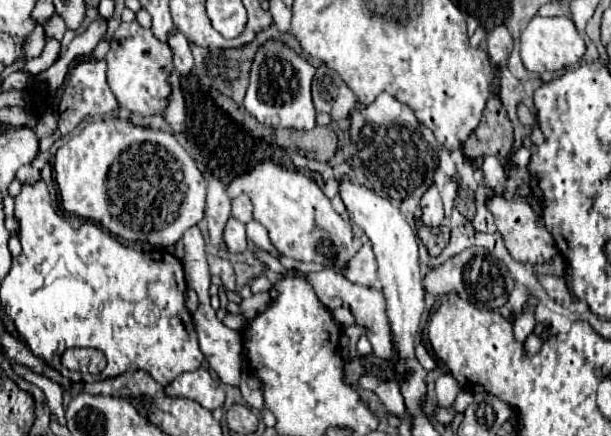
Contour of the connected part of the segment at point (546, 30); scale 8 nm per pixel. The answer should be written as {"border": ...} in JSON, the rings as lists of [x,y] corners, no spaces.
{"border":[[[534,16],[520,38],[522,62],[530,72],[536,72],[536,74],[574,66],[582,60],[584,52],[586,52],[584,38],[578,34],[572,18],[566,18],[566,16],[554,16],[554,18]]]}

